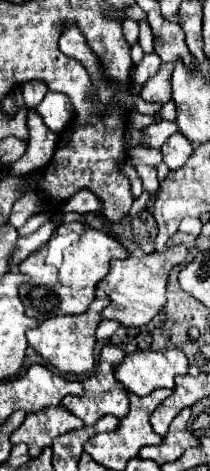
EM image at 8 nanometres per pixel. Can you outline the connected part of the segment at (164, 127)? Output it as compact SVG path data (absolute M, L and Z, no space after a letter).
M160 121L152 127L146 129L146 137L148 137L148 147L162 147L162 143L178 131L178 125L174 121Z

